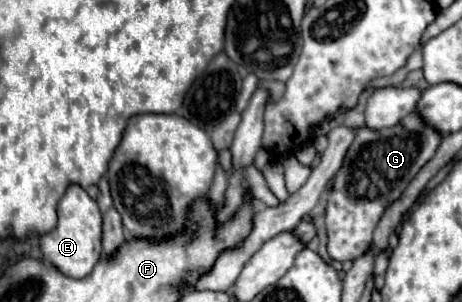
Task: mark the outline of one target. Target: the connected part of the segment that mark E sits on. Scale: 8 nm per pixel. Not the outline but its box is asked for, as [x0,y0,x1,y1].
[39,185,103,279]

